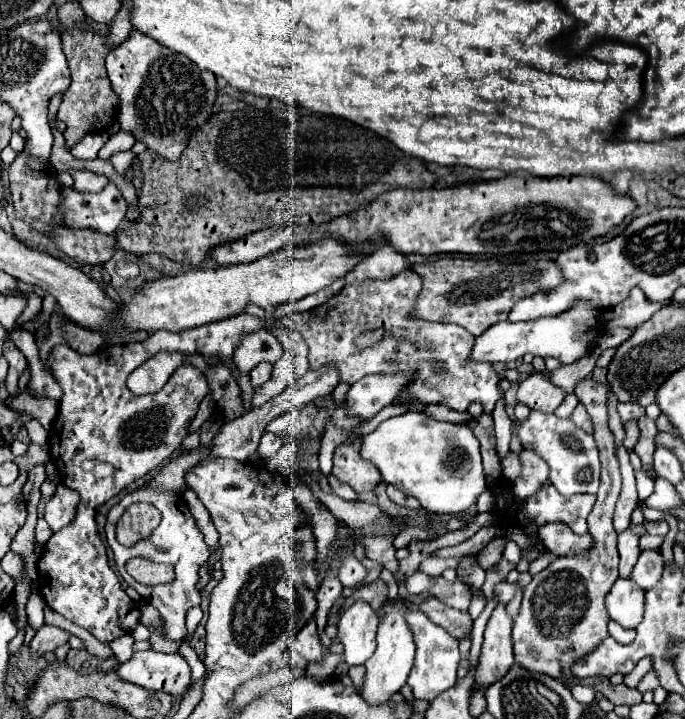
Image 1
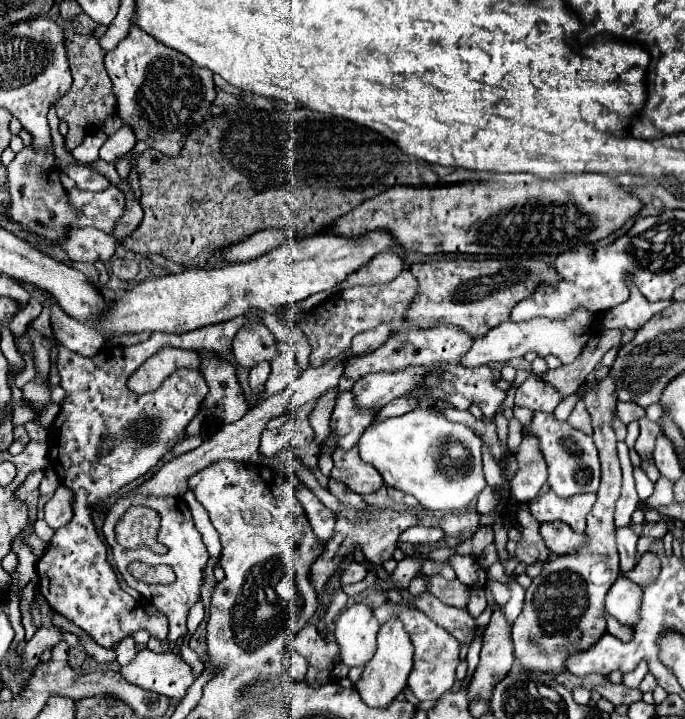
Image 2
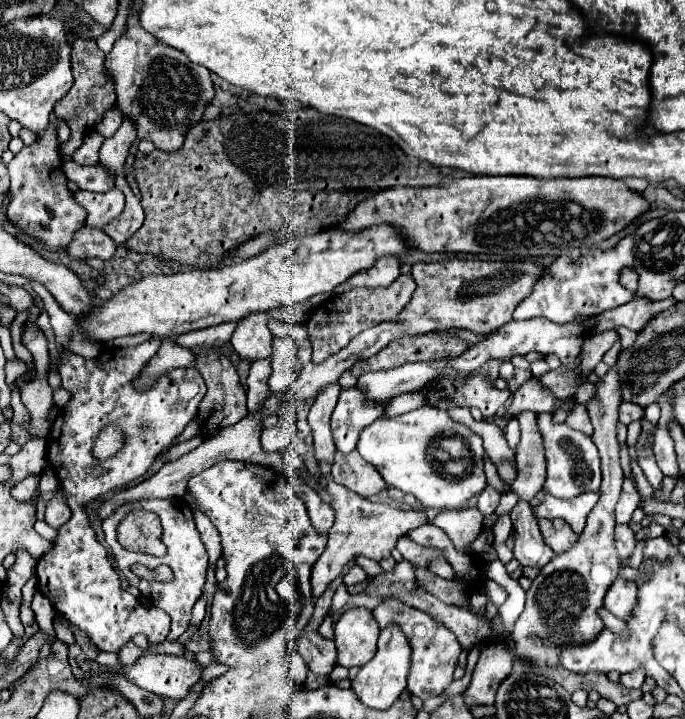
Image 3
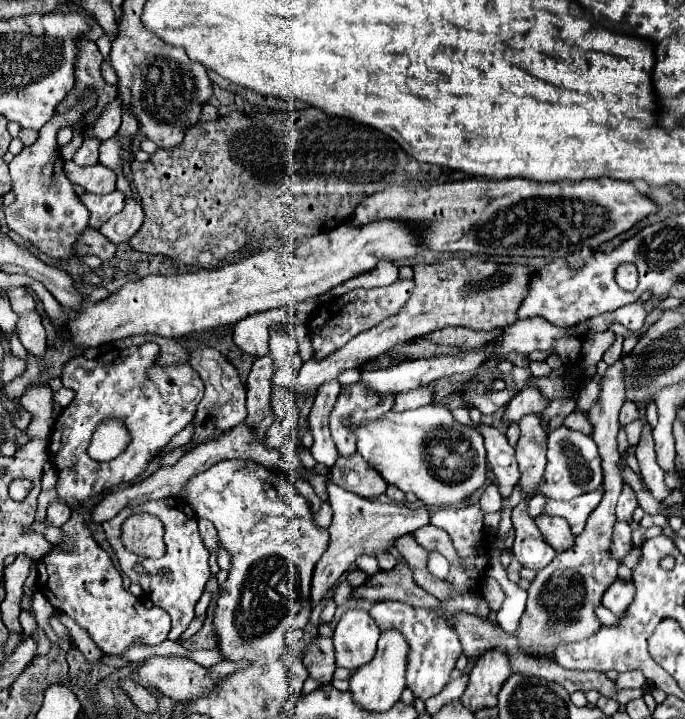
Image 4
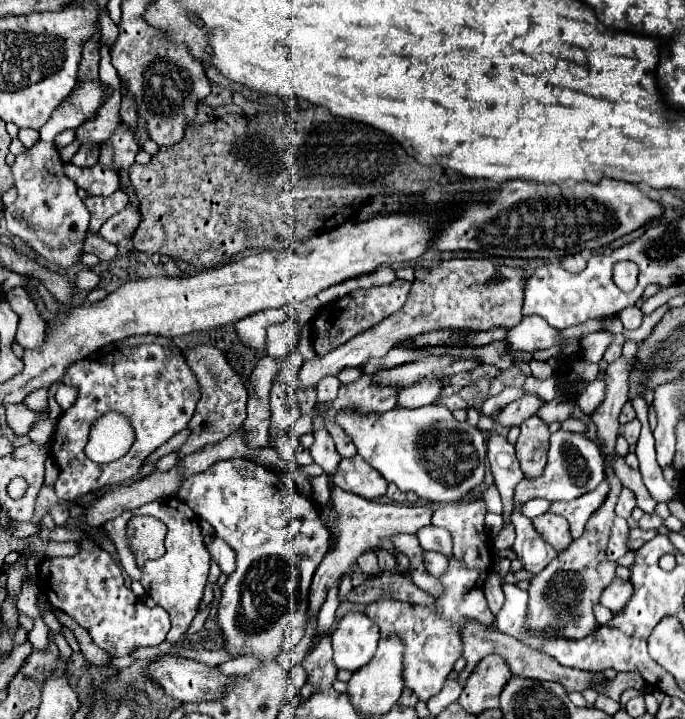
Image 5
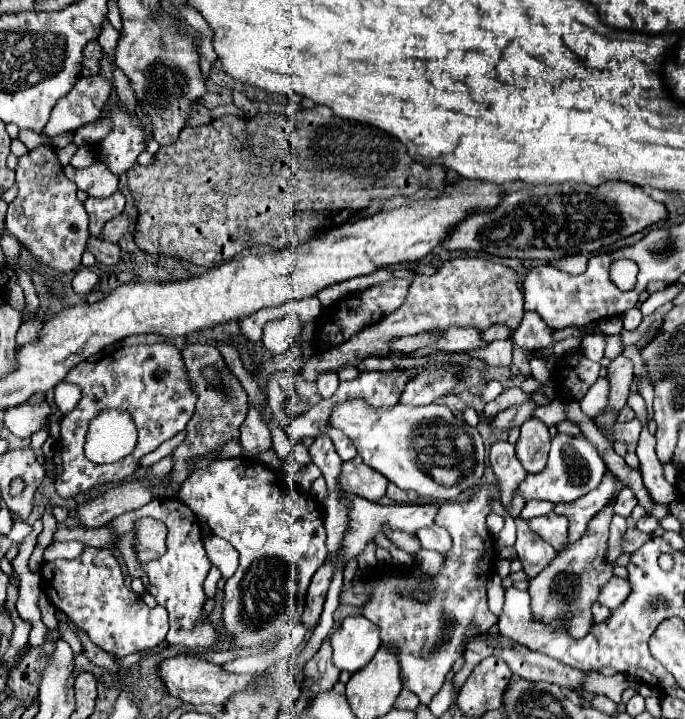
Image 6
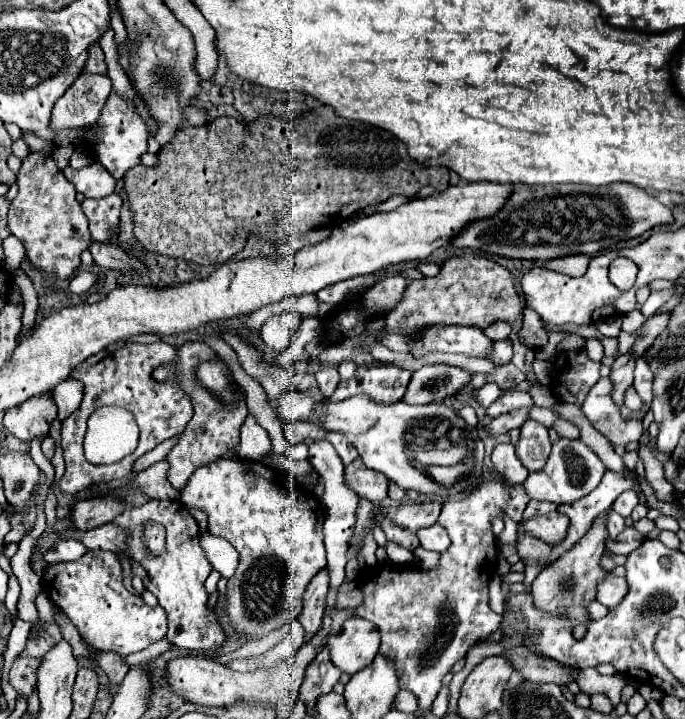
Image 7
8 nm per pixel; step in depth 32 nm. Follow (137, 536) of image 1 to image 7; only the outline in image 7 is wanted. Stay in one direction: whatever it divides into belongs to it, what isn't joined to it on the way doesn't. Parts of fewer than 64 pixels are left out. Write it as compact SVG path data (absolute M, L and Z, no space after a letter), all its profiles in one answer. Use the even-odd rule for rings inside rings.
M156 522L144 524L144 546L148 556L160 556L166 552L164 538L166 538L166 530L162 524L156 524Z

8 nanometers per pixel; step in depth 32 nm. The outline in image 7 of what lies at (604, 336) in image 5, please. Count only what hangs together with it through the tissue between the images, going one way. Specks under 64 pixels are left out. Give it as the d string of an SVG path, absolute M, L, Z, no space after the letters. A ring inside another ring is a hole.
M588 338L584 344L584 350L592 360L602 360L602 356L604 356L604 348L598 338Z

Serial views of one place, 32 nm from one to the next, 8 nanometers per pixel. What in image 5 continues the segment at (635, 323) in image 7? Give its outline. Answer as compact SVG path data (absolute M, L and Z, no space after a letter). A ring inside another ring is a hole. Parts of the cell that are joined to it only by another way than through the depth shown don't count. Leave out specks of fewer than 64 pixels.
M634 304L634 306L628 306L628 308L622 308L620 312L612 314L612 316L618 316L624 324L626 330L636 330L640 324L642 324L642 318L644 318L644 312L640 310L640 304Z

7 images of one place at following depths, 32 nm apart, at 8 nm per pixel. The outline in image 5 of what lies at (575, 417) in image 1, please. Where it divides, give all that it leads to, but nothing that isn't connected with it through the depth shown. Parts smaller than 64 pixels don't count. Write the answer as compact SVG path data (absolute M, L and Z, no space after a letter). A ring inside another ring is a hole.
M570 416L568 420L564 420L562 422L562 428L564 430L570 430L570 432L582 432L582 434L586 434L586 430L588 430L586 422L580 420L580 418L574 418L574 416Z

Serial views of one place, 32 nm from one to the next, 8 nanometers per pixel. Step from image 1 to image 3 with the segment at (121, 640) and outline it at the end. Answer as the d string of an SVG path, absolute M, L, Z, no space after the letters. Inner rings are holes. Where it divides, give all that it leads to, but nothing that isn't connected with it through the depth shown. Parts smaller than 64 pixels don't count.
M128 640L120 650L118 650L118 660L122 662L122 666L128 666L132 662L136 662L136 656L140 656L140 652L144 652L144 648L136 646L132 640Z

